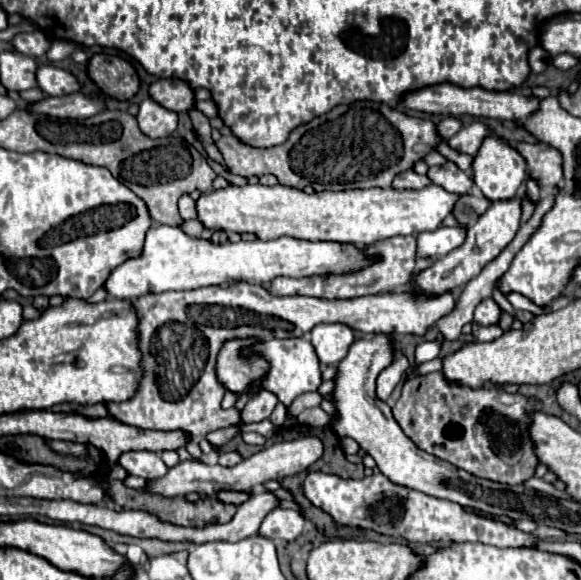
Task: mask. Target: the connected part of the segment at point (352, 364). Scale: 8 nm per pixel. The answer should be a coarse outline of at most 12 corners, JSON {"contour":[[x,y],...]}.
{"contour":[[358,338],[338,364],[338,436],[394,484],[502,518],[504,484],[424,450],[376,398],[392,338]]}

